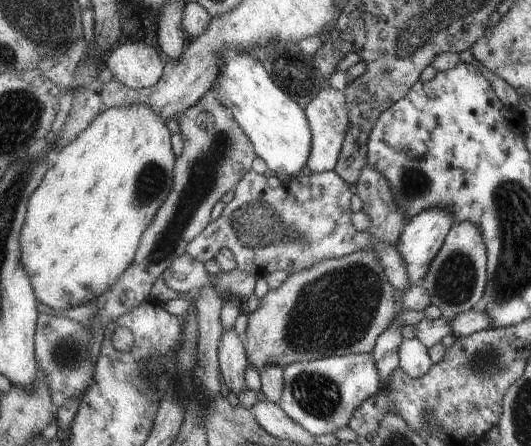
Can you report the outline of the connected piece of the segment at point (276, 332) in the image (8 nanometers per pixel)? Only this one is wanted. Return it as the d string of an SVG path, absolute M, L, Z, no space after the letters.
M366 156L364 166L360 168L356 178L356 196L362 202L360 212L364 212L368 218L368 226L364 228L364 232L366 236L370 236L370 244L366 244L366 248L360 248L358 252L350 252L340 258L318 260L318 264L302 268L302 272L286 276L286 280L276 290L268 290L260 298L258 308L248 314L248 328L244 334L244 350L248 354L248 364L252 364L254 370L266 368L266 364L278 364L284 368L286 364L294 364L294 360L370 354L374 352L374 344L378 344L378 336L382 336L382 332L386 332L394 324L394 318L398 316L398 292L386 280L386 270L382 266L382 258L378 256L378 248L382 248L382 244L400 244L402 232L410 224L410 218L406 216L406 212L402 212L402 206L394 202L394 186L390 184L390 180L386 180L386 174L374 164L368 164Z

